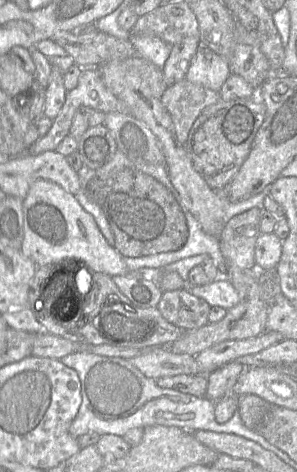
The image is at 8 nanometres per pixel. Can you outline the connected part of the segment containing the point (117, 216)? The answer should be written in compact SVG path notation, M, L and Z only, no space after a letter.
M135 167L93 177L87 183L86 194L102 209L114 236L114 248L122 257L137 258L178 251L186 244L187 222L174 195L162 183Z

